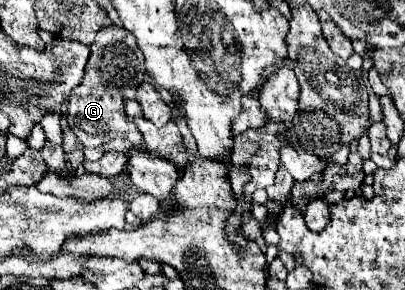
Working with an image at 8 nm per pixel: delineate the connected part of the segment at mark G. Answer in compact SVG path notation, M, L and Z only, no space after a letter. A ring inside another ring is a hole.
M109 26L97 32L95 42L91 44L91 56L85 66L83 82L71 92L69 112L67 112L69 126L83 146L99 148L117 136L127 138L135 147L141 144L143 140L141 132L125 114L125 100L135 98L135 90L137 90L135 84L143 80L143 74L145 74L143 54L137 50L135 36L131 32L119 26Z

